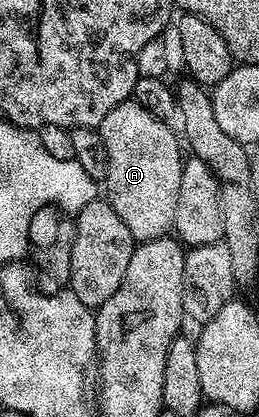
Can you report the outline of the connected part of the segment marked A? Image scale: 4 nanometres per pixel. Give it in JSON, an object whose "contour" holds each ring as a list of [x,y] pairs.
{"contour":[[[131,97],[116,105],[116,109],[104,117],[100,130],[104,149],[108,149],[104,195],[112,209],[116,209],[120,221],[128,225],[128,233],[132,233],[135,241],[169,236],[176,217],[176,197],[180,197],[184,158],[175,128],[160,121],[160,117],[152,117],[144,105]]]}

